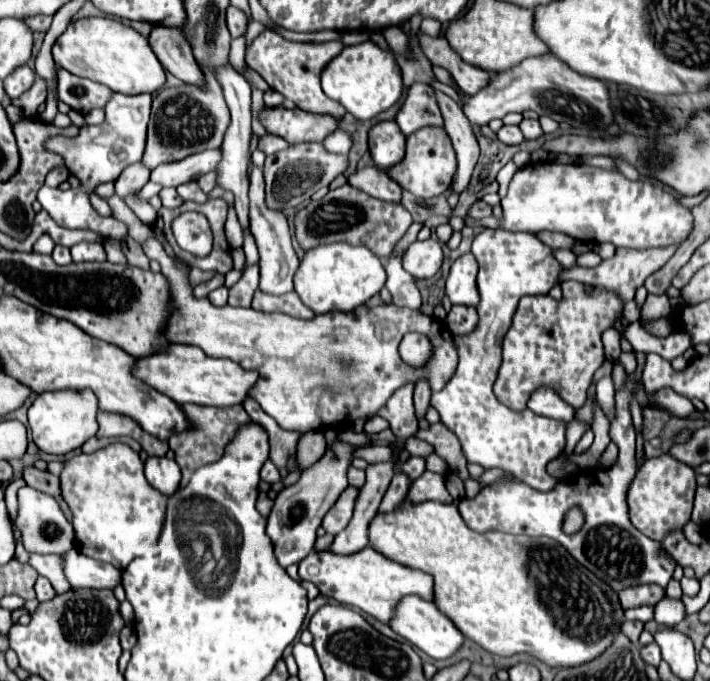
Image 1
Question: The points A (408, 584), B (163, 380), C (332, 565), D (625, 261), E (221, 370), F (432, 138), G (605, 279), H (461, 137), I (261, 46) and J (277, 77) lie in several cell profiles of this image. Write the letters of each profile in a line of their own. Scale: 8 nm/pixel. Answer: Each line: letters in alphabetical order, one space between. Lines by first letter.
A C
B E
D G
F
H
I J

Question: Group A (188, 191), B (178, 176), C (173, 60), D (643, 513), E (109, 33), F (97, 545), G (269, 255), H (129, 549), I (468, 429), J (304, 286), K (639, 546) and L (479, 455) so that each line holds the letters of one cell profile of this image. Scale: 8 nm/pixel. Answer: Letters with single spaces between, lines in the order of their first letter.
A
B
C
D
E
F H
G
I L
J
K

